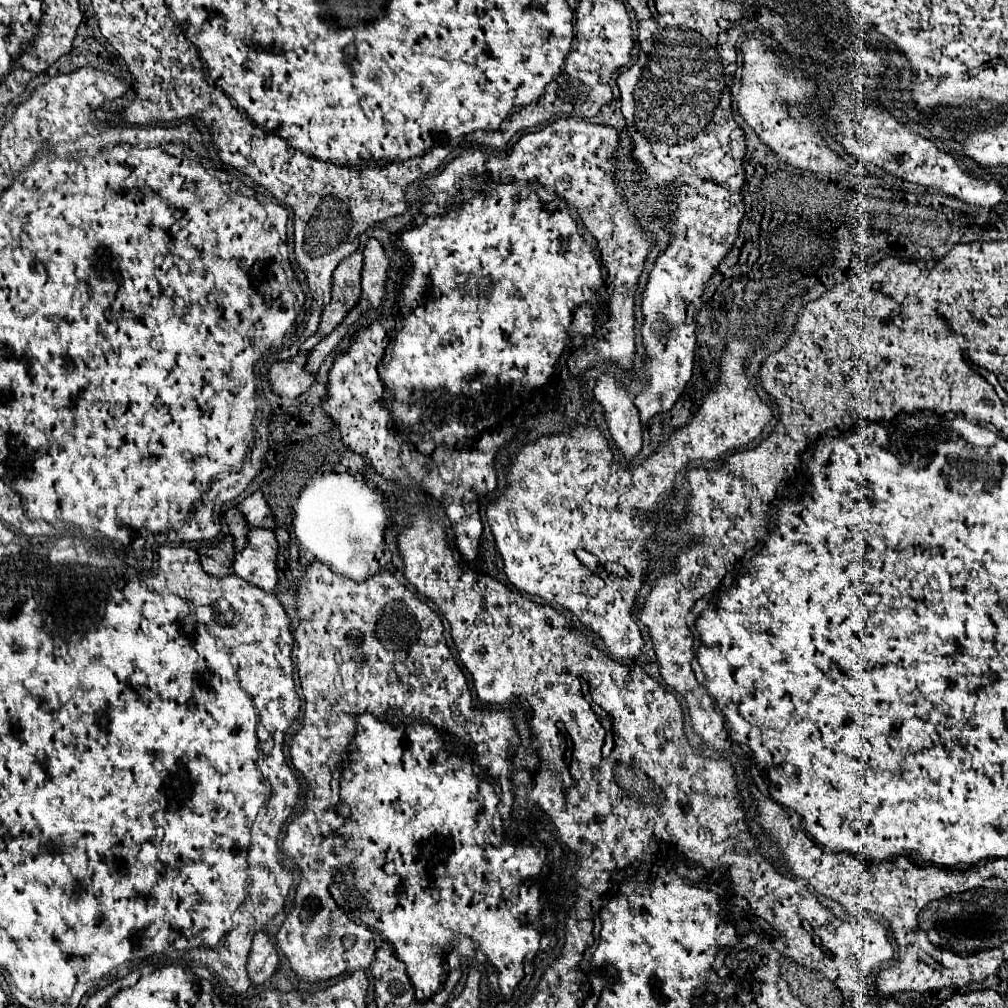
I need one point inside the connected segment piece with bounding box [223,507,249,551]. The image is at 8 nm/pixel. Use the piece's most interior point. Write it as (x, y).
(235, 521)

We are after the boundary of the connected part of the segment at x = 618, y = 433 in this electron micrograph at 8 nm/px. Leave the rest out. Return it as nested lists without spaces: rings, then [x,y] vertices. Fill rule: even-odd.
[[[601,375],[595,387],[595,399],[601,403],[607,427],[615,439],[617,449],[633,459],[641,451],[643,431],[639,421],[639,411],[633,401],[627,397],[625,389],[611,375]]]

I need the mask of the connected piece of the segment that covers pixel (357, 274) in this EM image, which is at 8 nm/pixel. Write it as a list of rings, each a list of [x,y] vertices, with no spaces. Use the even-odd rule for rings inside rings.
[[[361,235],[359,249],[343,259],[335,273],[333,273],[333,287],[331,287],[331,303],[323,309],[319,329],[317,333],[301,345],[299,353],[309,353],[325,335],[329,335],[349,313],[349,309],[355,307],[361,295],[361,267],[363,267],[363,247],[367,243],[367,235]]]

